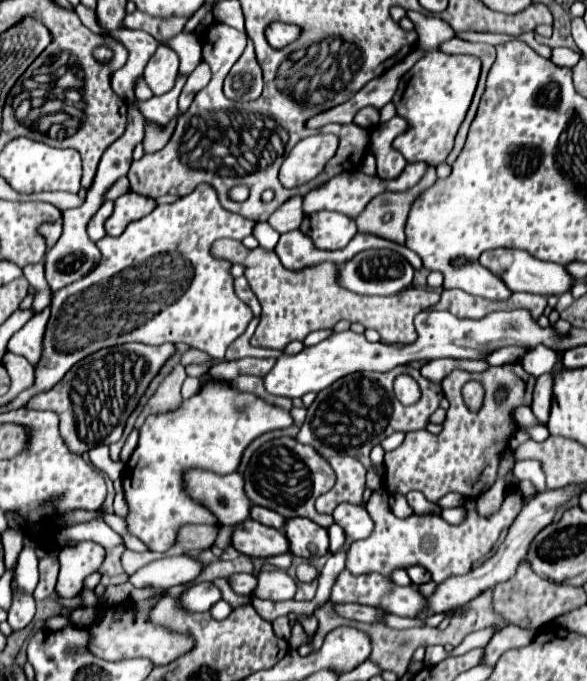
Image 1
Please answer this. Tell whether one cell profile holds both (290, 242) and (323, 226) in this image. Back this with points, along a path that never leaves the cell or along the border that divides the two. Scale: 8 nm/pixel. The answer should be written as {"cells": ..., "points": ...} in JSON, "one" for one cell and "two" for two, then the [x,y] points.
{"cells":"two","points":[[299,229],[313,242],[313,245],[316,248],[318,248],[318,250],[341,250],[350,243],[350,240],[352,240]]}

